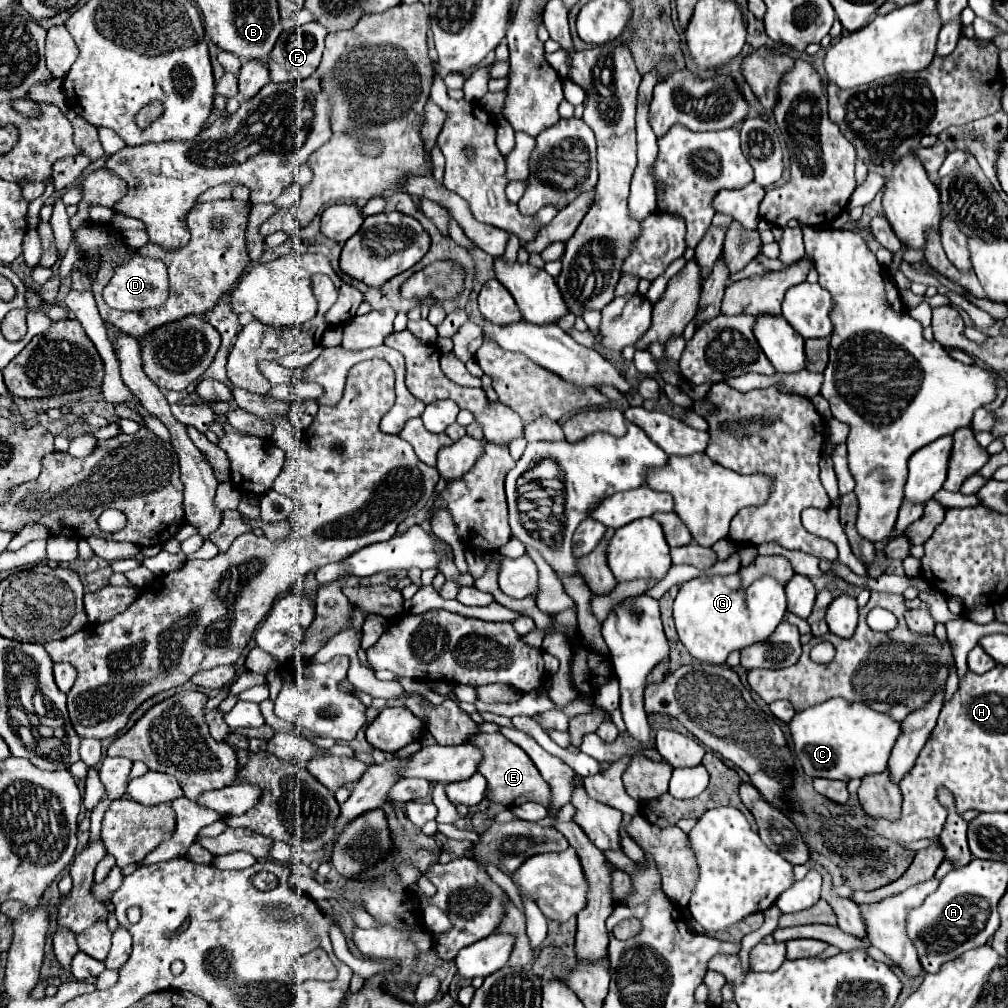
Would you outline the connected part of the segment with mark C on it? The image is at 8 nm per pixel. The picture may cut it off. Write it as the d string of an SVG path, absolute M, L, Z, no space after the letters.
M834 697L796 713L790 721L790 731L796 757L806 775L850 781L886 769L890 751L900 735L900 723L864 703L850 703L842 697Z

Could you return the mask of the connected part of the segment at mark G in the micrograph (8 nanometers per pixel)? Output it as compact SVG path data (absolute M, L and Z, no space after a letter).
M738 573L734 575L702 575L686 581L674 601L674 621L680 641L692 657L706 663L724 663L730 651L740 651L760 643L772 635L786 613L784 585L764 575L750 587L742 587Z

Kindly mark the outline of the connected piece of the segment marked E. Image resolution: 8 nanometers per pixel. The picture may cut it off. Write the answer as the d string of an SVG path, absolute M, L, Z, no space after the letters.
M478 733L474 739L470 739L470 743L482 751L482 763L478 763L478 771L488 781L492 803L500 803L504 807L516 807L526 801L534 801L544 807L550 805L548 783L542 779L542 775L538 775L538 769L534 763L530 763L528 755L520 747L514 747L514 743L500 733Z

